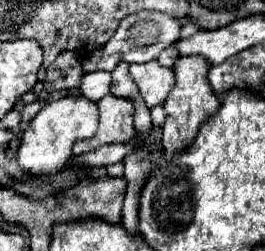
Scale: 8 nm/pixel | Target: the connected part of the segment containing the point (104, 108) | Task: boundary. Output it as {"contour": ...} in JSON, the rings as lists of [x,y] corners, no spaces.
{"contour":[[[105,95],[97,103],[97,107],[99,107],[99,131],[93,139],[77,141],[77,145],[73,149],[75,153],[85,153],[91,147],[99,147],[105,143],[129,141],[135,135],[133,101],[127,101],[127,99],[115,97],[115,95]]]}

